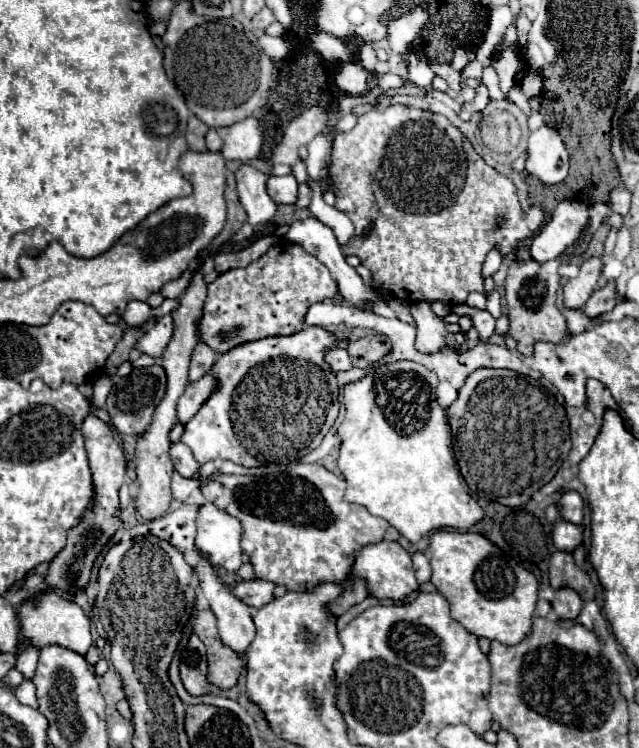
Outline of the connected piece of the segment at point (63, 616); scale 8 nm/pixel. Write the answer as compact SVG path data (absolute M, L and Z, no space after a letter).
M50 590L46 594L40 594L36 598L20 602L18 608L16 608L16 614L20 618L20 634L18 634L18 644L16 646L22 652L26 648L30 648L30 646L36 648L36 650L42 650L46 646L58 644L58 646L70 648L74 652L86 654L90 644L92 644L90 618L82 612L82 608L76 602L72 602L68 598L62 598L54 590Z

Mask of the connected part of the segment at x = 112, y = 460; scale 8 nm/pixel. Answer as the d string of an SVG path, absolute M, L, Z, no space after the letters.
M88 414L82 424L82 434L88 450L88 460L90 460L90 470L92 470L92 480L96 488L96 504L92 510L84 512L80 524L68 532L68 544L60 556L56 556L50 562L50 572L46 576L46 582L50 588L64 590L70 594L80 592L88 584L90 568L104 548L104 544L112 538L112 534L122 526L120 516L116 512L118 508L118 490L126 478L126 456L120 446L120 442L112 436L112 430L108 424L104 424L100 418Z

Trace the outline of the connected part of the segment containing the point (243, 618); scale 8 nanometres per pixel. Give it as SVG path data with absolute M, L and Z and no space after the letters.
M198 552L198 554L200 554L200 562L196 564L194 574L200 589L200 596L198 597L200 604L198 605L198 603L195 602L194 609L202 610L212 608L212 612L214 612L216 618L218 618L220 638L224 640L224 644L228 644L232 650L240 652L240 656L242 656L244 650L248 648L248 644L252 642L252 636L254 636L254 630L256 630L254 624L252 624L250 606L246 606L240 598L236 598L234 592L230 590L230 586L220 580L220 576L218 576L218 572L216 572L216 566L210 562L208 554L204 554L204 552Z

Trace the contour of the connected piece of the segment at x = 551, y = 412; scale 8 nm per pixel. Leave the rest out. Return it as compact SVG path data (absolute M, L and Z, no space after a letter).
M478 368L466 378L456 402L446 414L452 428L454 454L470 492L510 508L524 506L536 490L548 484L572 448L564 406L538 380L512 370Z

